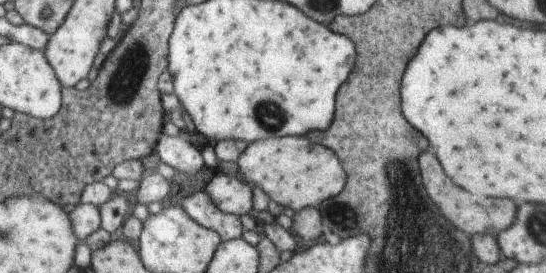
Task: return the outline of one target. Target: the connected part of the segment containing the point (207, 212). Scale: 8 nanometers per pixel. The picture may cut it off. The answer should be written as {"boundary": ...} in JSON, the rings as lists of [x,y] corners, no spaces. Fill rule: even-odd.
{"boundary":[[[206,191],[186,196],[180,201],[180,206],[196,223],[214,230],[222,242],[242,237],[243,228],[239,216],[218,209]]]}

